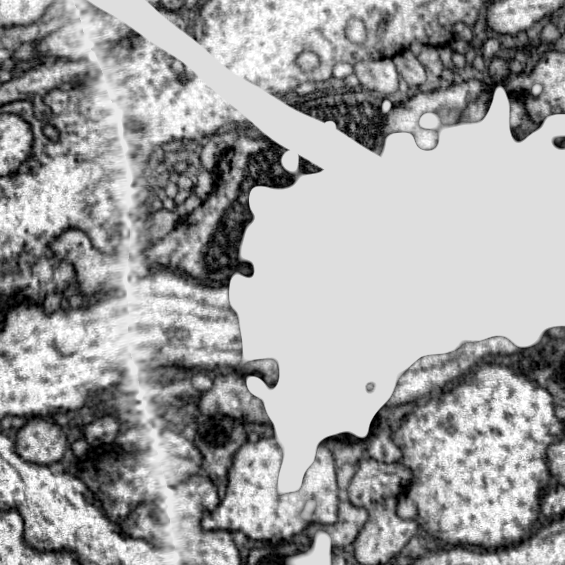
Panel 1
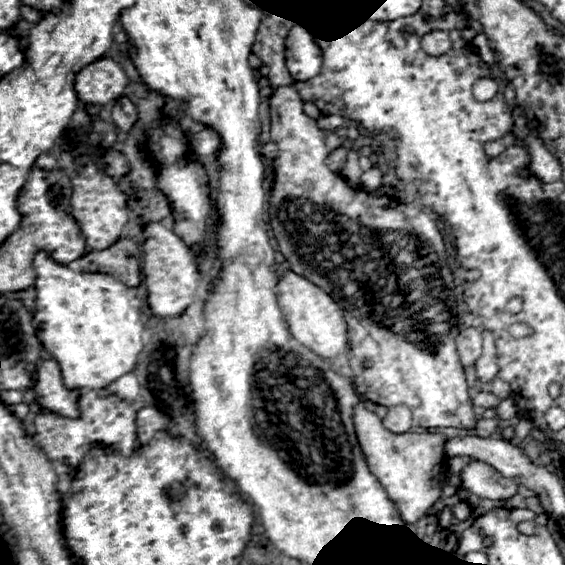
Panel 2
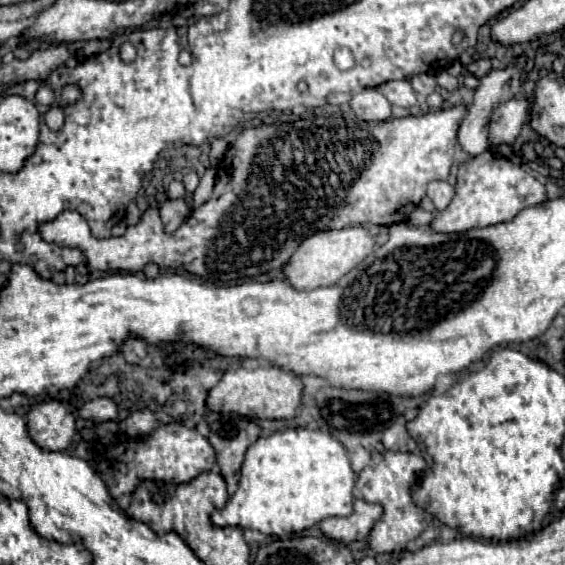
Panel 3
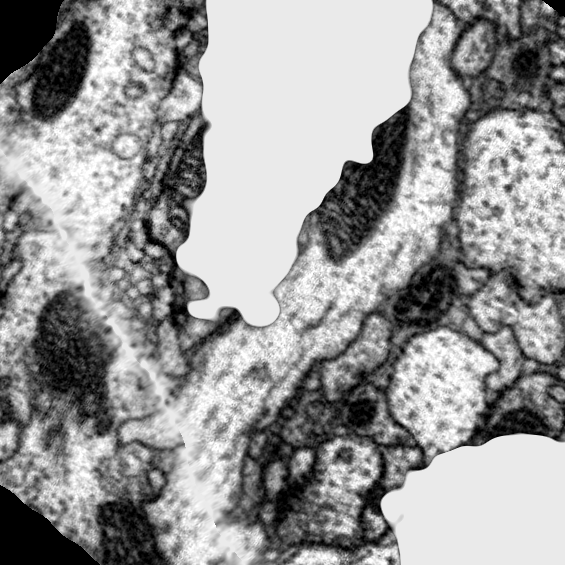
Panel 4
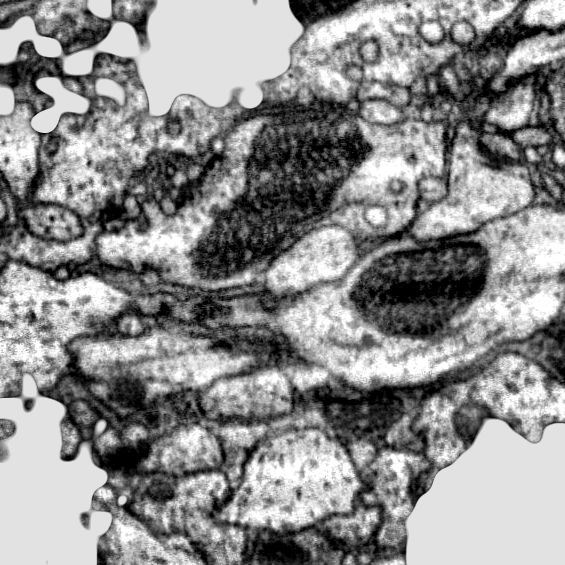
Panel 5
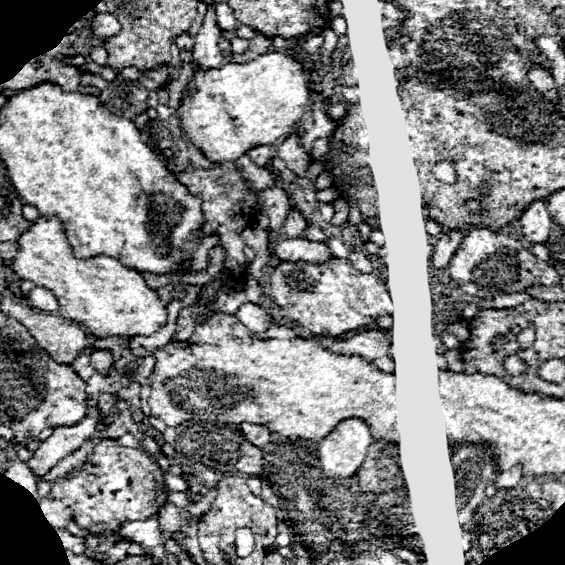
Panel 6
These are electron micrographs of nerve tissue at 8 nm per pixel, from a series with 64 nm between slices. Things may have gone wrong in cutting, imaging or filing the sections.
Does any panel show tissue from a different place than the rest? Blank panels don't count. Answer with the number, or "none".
6

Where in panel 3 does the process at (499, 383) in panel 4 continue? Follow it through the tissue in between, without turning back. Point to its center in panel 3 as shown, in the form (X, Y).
(347, 530)

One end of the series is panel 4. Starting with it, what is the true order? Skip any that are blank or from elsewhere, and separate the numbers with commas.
4, 1, 3, 2, 5

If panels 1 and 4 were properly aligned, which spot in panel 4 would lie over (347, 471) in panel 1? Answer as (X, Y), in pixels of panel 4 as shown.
(467, 320)

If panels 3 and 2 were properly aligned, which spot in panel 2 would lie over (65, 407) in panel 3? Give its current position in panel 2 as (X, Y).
(124, 88)

